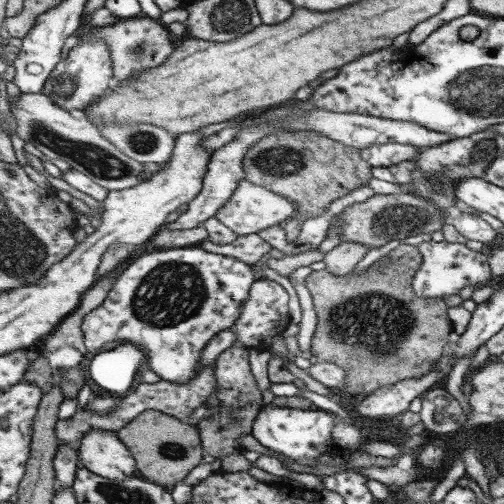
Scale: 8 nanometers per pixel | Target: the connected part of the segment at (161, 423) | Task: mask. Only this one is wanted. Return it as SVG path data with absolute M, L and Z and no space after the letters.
M146 410L118 433L118 438L138 460L141 477L166 487L174 487L187 478L196 466L203 464L202 436L196 427L163 411Z

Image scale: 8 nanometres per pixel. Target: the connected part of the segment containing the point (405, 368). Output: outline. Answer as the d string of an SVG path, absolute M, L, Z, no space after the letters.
M399 244L396 248L393 248L393 250L390 250L388 254L386 254L386 258L388 258L386 260L386 265L383 265L382 268L375 269L375 263L373 263L360 275L355 273L334 275L325 269L321 269L318 271L312 270L310 274L304 278L305 288L307 288L311 295L312 305L316 314L316 325L310 339L310 352L312 359L316 361L330 362L335 366L340 366L345 373L344 382L346 383L344 384L344 389L351 395L368 395L383 385L395 384L395 382L405 379L418 379L420 376L423 376L423 373L429 372L429 370L433 368L434 364L441 356L441 351L453 338L452 326L446 315L447 306L444 299L441 297L435 297L433 299L420 297L417 296L412 289L412 278L422 261L417 246Z

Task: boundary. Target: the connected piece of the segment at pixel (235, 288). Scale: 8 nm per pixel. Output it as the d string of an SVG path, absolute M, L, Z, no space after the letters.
M200 246L158 249L146 255L141 255L116 278L115 284L113 284L113 288L108 292L107 298L85 317L82 329L86 336L87 348L89 352L97 355L101 350L106 350L114 345L135 343L146 352L149 370L158 374L161 380L165 379L172 383L189 383L190 380L194 380L199 374L198 368L201 367L202 352L206 350L210 344L210 340L220 332L230 329L241 316L243 305L249 298L251 287L257 277L257 273L253 271L253 266L247 264L246 261L239 260L239 258L232 257L231 255L225 256L215 252L207 252L207 249L201 248Z

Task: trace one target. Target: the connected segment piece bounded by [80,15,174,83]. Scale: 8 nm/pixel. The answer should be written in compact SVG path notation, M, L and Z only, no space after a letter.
M144 15L106 27L89 26L84 28L80 35L83 39L94 37L94 40L106 40L114 60L114 78L117 83L129 81L136 72L161 66L171 58L174 51L173 40L169 36L167 26L157 19L152 20Z

